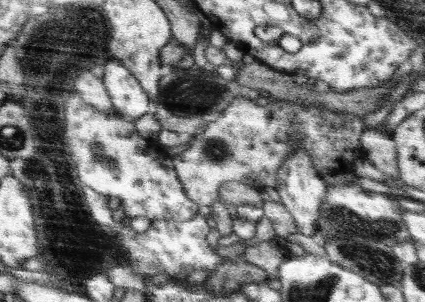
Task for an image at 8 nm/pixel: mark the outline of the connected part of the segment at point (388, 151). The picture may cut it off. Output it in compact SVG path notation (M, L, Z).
M368 129L362 132L360 145L365 157L384 174L386 179L399 182L398 153L396 153L396 144L388 132L384 129Z

